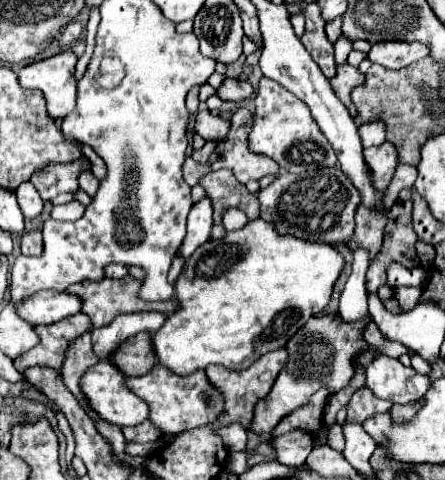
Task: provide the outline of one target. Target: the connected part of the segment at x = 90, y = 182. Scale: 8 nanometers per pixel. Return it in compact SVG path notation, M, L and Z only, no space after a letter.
M90 171L80 173L78 181L80 181L80 189L82 189L82 191L86 191L90 197L96 195L96 191L98 191L98 187L100 187L100 181L98 181Z

